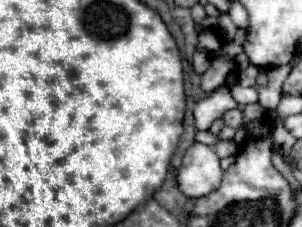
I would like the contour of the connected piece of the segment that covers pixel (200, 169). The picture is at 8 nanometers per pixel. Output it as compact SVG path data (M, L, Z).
M193 144L185 156L177 174L179 190L189 198L201 198L221 184L223 170L219 166L219 156L211 146Z

